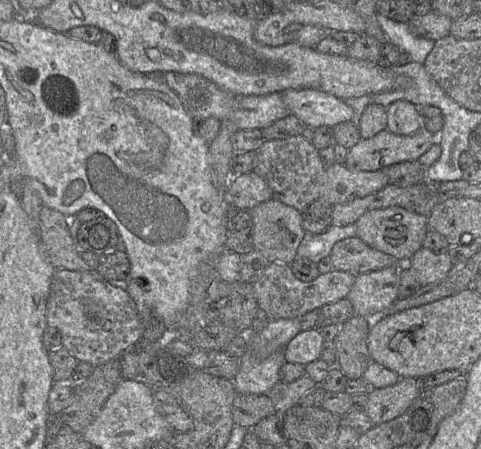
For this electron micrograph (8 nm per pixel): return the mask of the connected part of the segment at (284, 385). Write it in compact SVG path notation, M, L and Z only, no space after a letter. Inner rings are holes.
M304 375L290 383L278 381L266 395L273 403L275 413L284 414L289 408L298 404L300 399L316 386L317 384L313 380Z

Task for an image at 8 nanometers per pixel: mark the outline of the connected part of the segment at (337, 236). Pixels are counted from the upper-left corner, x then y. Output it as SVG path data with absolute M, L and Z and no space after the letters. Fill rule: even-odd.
M355 223L343 227L332 225L322 234L312 234L305 231L296 256L318 263L330 255L336 242L353 236L356 236Z

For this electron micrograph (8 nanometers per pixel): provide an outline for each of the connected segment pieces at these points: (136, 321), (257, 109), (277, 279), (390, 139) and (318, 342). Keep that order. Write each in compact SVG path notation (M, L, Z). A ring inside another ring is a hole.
M55 269L50 287L46 313L47 324L56 327L62 335L62 347L78 361L86 361L92 366L104 365L119 357L121 353L136 344L144 333L136 304L126 290L112 286L96 270L91 273Z
M165 72L160 76L168 87L178 95L192 118L213 117L219 121L229 119L235 126L236 131L263 129L290 114L279 92L258 96L231 95L198 74Z
M269 263L263 274L253 285L258 306L266 312L270 321L278 319L300 319L312 310L319 310L329 303L347 298L356 276L356 274L348 271L334 270L320 274L312 281L303 282L295 277L290 264Z
M384 129L348 150L344 165L353 171L378 171L404 161L416 161L438 142L438 136L420 129L412 135L396 135Z
M317 328L300 331L284 348L286 362L303 366L319 359L324 338Z

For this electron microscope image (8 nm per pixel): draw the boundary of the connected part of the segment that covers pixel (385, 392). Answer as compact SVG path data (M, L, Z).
M404 377L392 385L368 391L366 414L374 425L403 414L424 391L421 379Z

